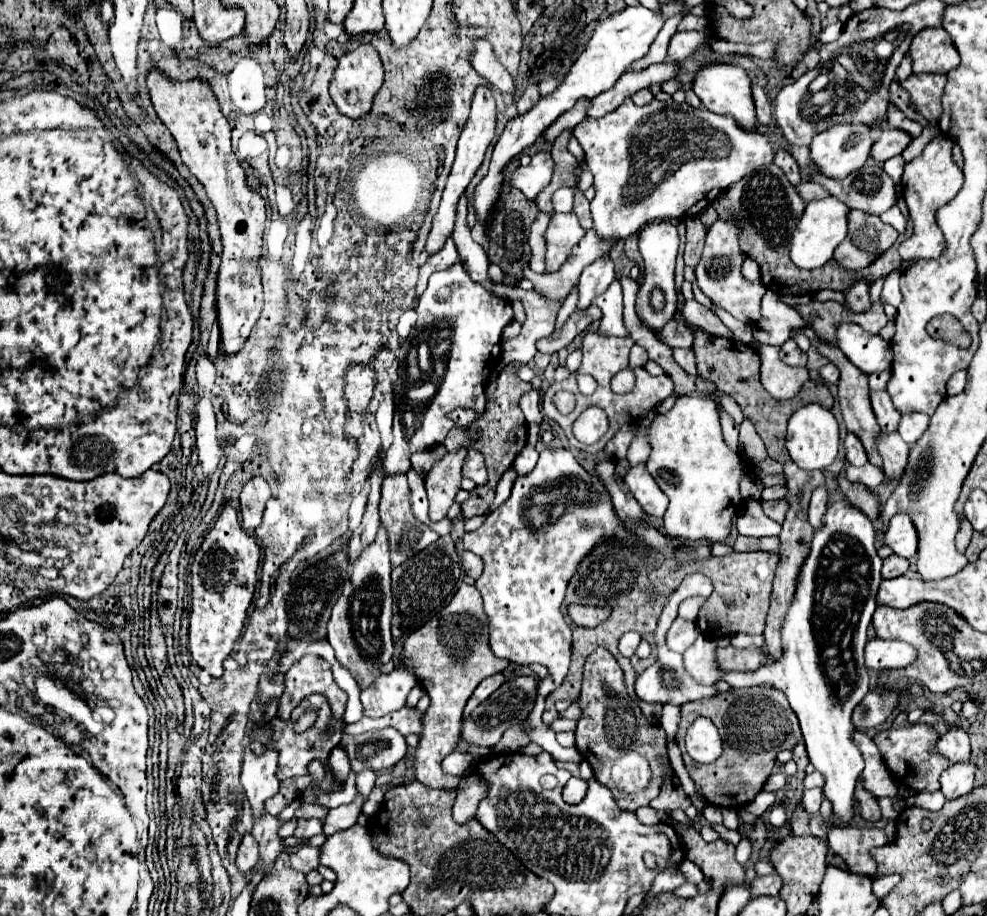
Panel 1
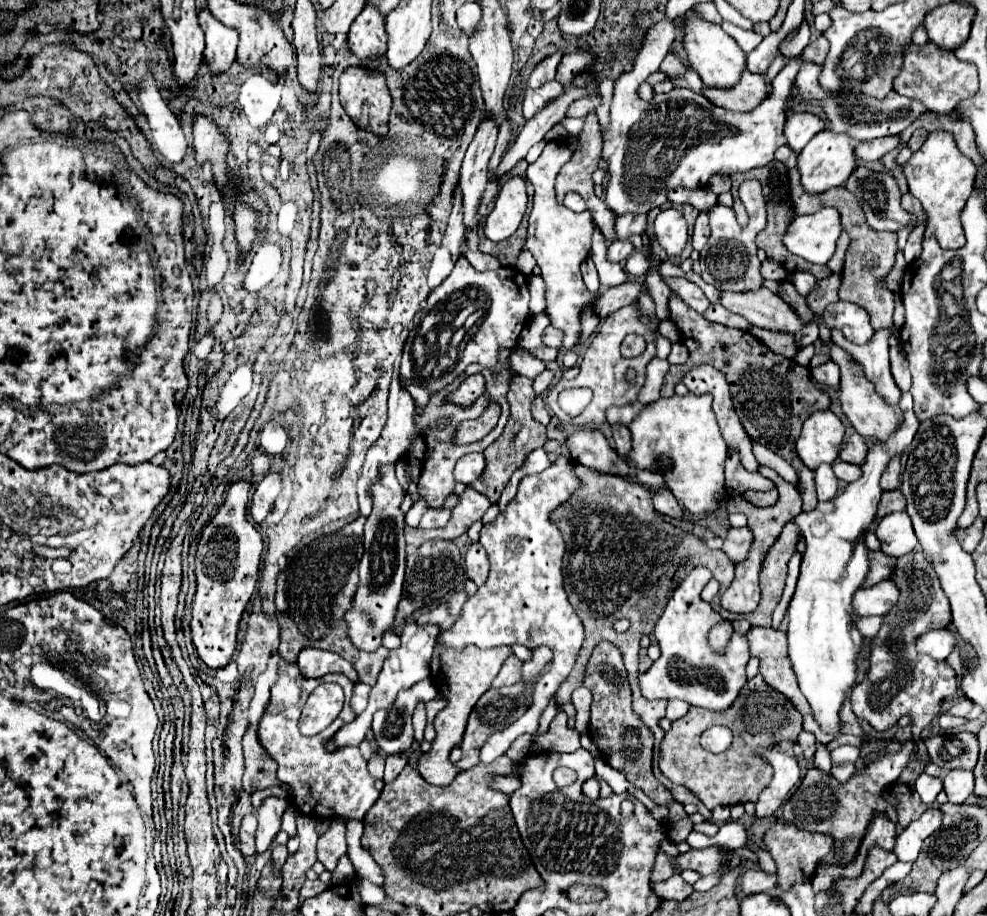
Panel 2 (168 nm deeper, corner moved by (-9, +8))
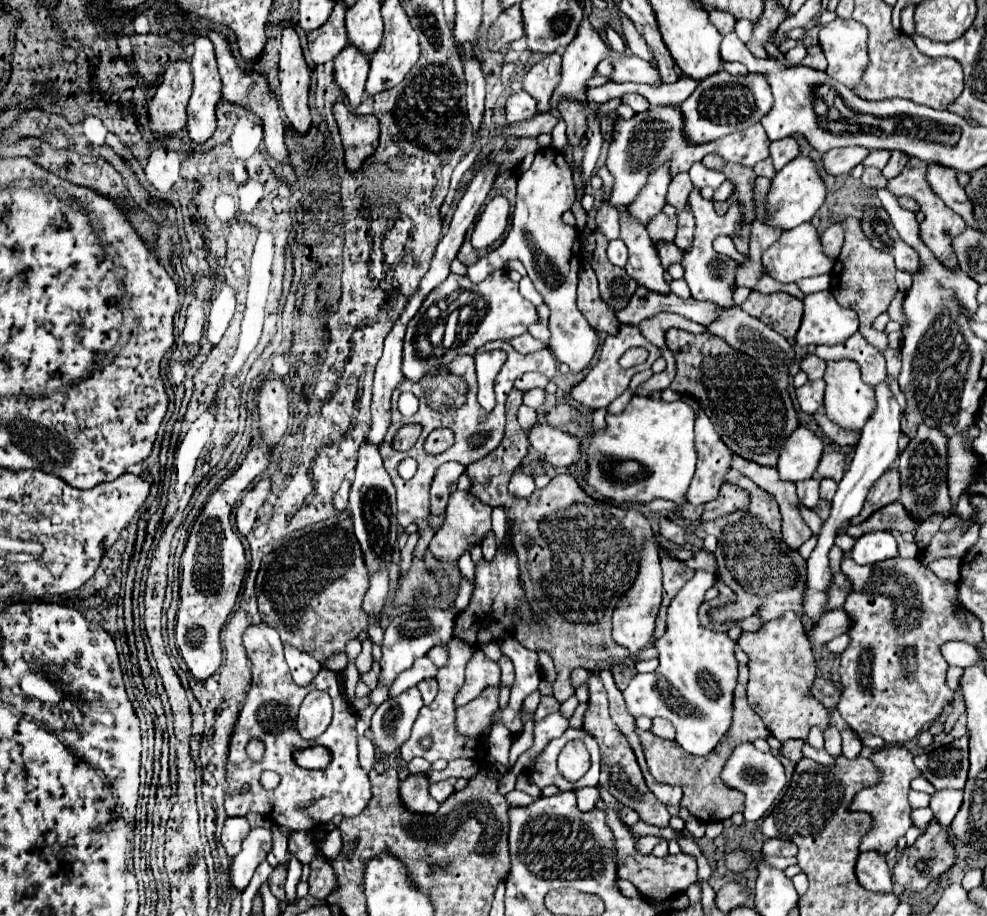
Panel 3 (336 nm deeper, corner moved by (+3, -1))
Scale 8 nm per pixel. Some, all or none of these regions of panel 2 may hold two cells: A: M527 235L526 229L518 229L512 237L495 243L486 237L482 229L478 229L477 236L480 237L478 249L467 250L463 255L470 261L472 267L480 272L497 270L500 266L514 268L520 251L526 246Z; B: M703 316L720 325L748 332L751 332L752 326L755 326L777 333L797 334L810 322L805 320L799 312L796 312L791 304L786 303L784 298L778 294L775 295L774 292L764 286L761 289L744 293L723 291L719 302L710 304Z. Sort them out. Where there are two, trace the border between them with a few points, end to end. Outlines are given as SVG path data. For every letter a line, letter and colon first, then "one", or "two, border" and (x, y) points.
A: two, border (478, 250), (492, 254), (501, 265)
B: two, border (719, 303), (729, 310), (740, 314), (752, 325)

